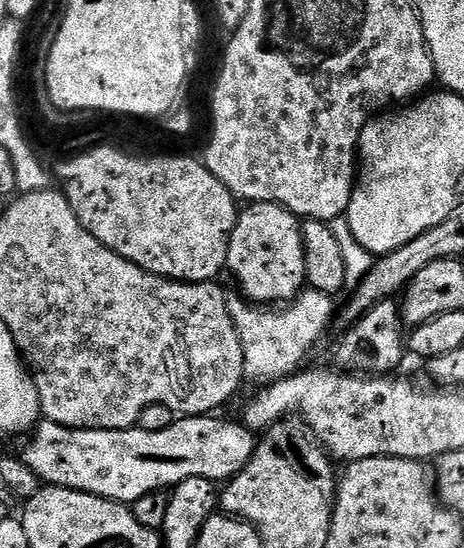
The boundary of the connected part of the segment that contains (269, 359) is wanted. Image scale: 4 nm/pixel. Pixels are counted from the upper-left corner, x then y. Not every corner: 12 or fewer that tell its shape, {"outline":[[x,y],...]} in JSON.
{"outline":[[306,289],[247,330],[245,373],[296,369],[333,318]]}

